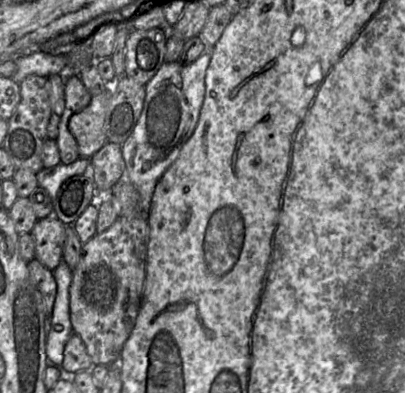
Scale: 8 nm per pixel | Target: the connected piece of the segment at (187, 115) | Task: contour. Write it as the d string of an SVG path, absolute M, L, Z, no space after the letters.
M207 50L189 65L181 65L177 61L164 62L145 85L145 100L140 117L130 136L121 145L126 165L125 178L132 183L145 203L151 204L157 182L177 158L180 150L195 130L205 96L205 74L210 58L210 50Z

